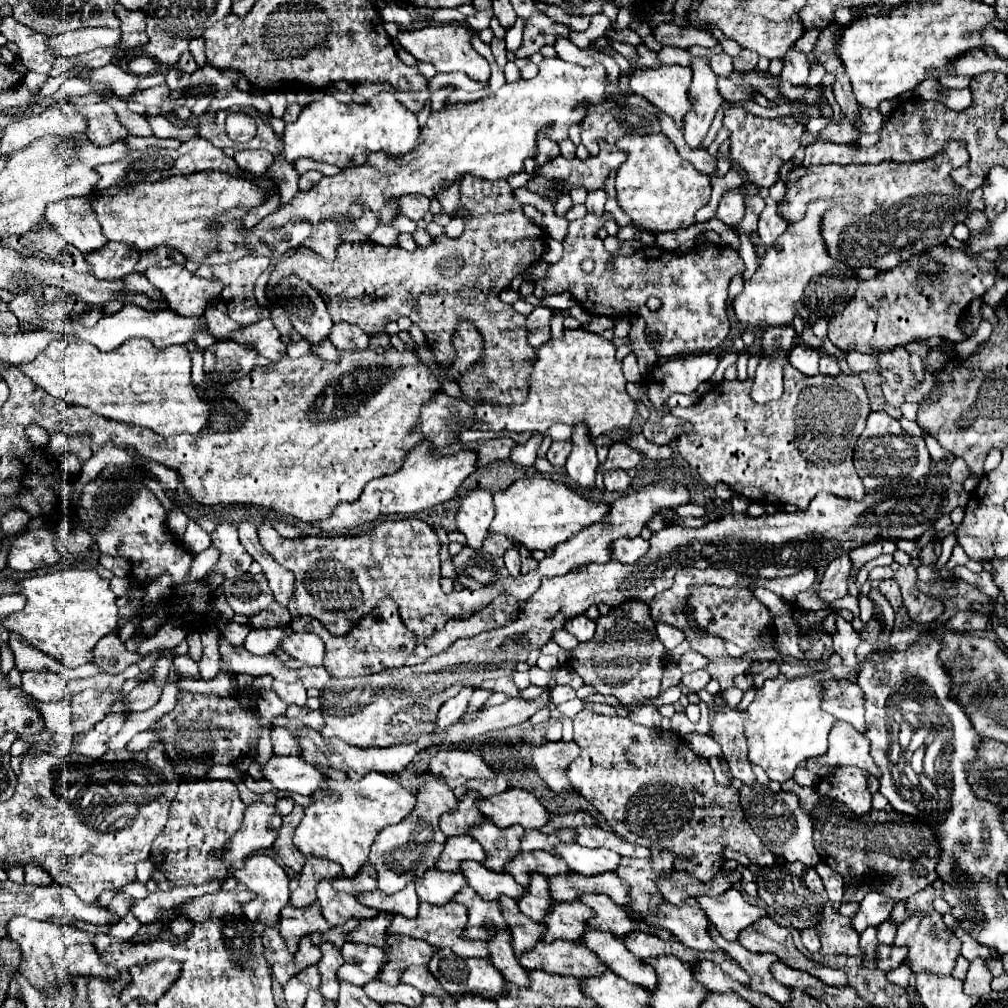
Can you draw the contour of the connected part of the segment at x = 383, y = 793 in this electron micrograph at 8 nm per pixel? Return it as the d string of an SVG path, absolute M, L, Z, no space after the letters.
M372 771L368 781L370 791L332 791L324 789L314 793L312 805L306 807L302 823L294 829L294 845L308 857L330 859L342 865L346 877L356 877L362 865L368 863L370 845L376 835L394 823L404 821L416 805L414 793L404 789L394 777Z

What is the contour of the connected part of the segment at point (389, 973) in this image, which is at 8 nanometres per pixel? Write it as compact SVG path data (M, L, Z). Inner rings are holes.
M386 937L390 949L386 951L386 965L380 971L380 979L388 985L398 985L402 979L402 969L410 965L428 965L430 957L434 957L434 947L426 945L426 941L418 941L412 937Z

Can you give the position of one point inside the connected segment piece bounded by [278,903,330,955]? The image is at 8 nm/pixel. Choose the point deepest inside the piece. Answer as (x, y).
(294, 924)

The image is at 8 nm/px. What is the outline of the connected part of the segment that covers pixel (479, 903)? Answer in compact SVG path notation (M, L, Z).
M464 887L462 893L456 895L456 901L468 909L468 927L462 931L462 937L468 941L490 941L494 933L508 929L498 901L484 901L470 887Z

